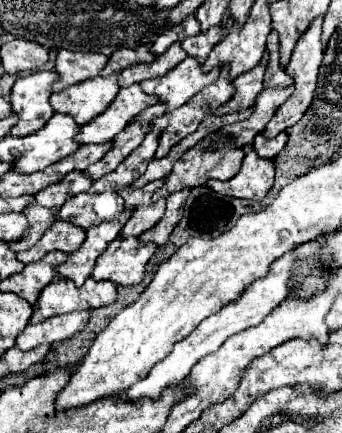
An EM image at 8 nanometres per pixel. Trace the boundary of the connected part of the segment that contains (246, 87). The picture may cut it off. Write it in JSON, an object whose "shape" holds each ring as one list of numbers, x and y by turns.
{"shape":[[264,52,260,64,256,68,252,68,250,72,246,72,244,76,238,76,232,84,234,84,234,94,232,100,228,100,228,104,224,104,220,110,216,110,216,114,228,114,228,112,240,112,244,108,250,108,256,100,256,96,262,92,262,80,264,80,264,70,268,64,268,52]]}

